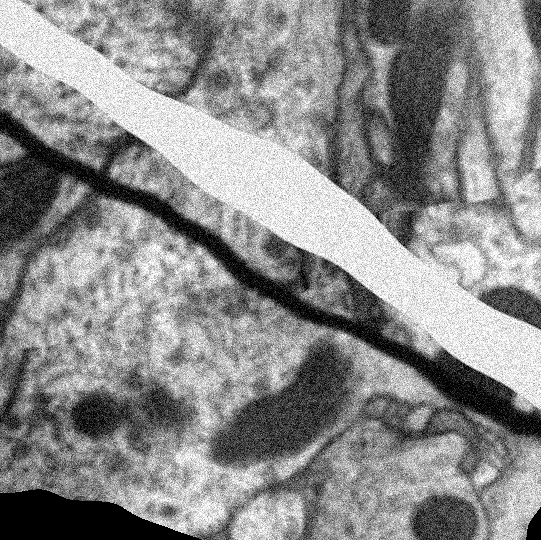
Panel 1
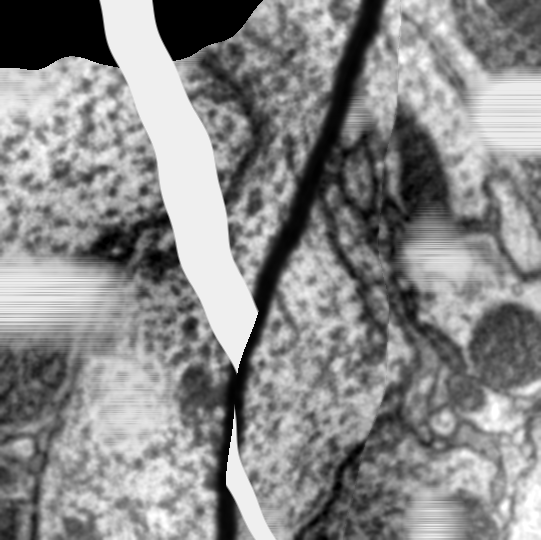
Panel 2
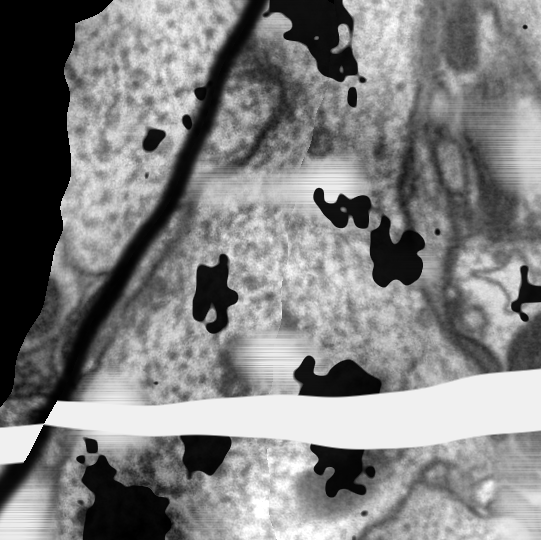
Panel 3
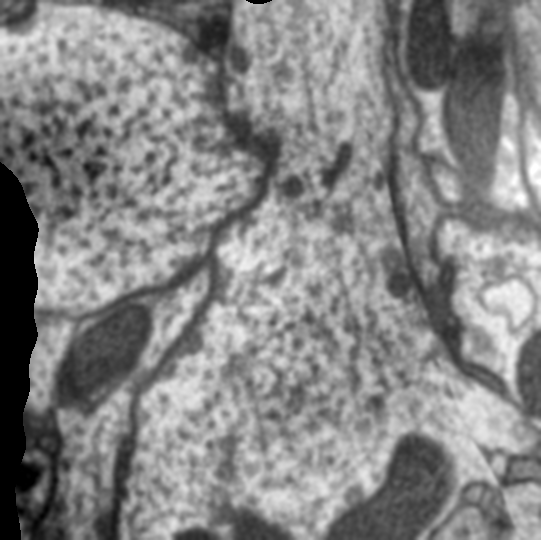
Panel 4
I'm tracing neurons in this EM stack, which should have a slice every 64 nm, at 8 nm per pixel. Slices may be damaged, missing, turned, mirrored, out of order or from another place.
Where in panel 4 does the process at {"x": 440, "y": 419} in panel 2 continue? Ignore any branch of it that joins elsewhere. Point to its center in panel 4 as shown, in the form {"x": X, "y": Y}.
{"x": 499, "y": 465}

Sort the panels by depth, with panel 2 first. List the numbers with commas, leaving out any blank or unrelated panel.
2, 3, 1, 4

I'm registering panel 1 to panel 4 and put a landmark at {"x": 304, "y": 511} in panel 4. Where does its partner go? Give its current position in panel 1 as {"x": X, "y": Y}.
{"x": 212, "y": 391}

